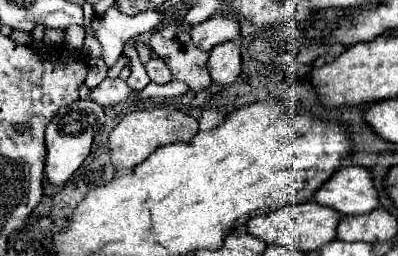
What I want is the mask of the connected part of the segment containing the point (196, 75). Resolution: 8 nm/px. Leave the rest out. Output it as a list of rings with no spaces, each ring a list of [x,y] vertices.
[[[182,22],[164,24],[164,28],[156,28],[150,36],[152,50],[168,64],[174,80],[184,82],[190,90],[206,90],[212,84],[206,62],[208,52],[196,48],[192,40],[188,40],[190,26]]]

